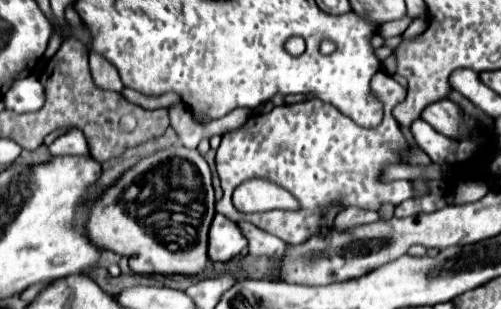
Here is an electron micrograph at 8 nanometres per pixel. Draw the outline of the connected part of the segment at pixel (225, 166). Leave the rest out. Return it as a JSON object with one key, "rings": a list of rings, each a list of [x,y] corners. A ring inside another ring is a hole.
{"rings":[[[378,71],[372,77],[370,89],[374,97],[384,105],[384,119],[378,127],[366,129],[356,125],[350,117],[340,113],[334,105],[320,99],[310,99],[294,105],[274,107],[270,113],[254,113],[246,123],[234,131],[224,133],[222,143],[216,151],[216,171],[222,183],[222,199],[216,203],[216,211],[230,221],[250,221],[258,229],[276,235],[284,243],[300,245],[304,239],[312,237],[322,219],[322,209],[330,203],[342,199],[344,207],[356,205],[362,209],[378,211],[380,205],[402,201],[414,197],[410,181],[378,181],[380,171],[388,163],[398,163],[398,149],[406,149],[408,143],[392,117],[394,105],[404,101],[406,89],[390,75]],[[262,177],[278,187],[290,191],[302,205],[300,211],[266,211],[266,213],[238,213],[232,205],[232,193],[240,181]]]}

